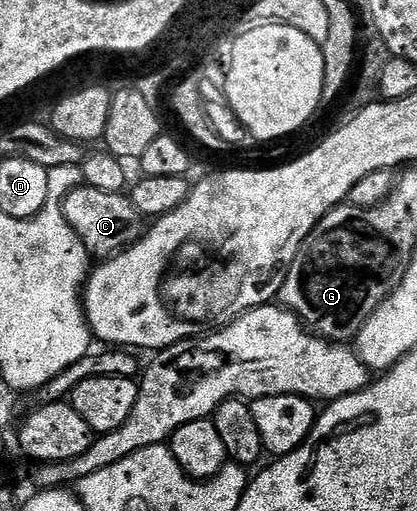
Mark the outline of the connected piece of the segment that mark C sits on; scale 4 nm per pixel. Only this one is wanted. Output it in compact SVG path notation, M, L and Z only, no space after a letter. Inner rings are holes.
M82 184L62 200L61 207L67 224L79 236L79 240L94 259L108 260L139 237L139 212L124 193L99 192Z

